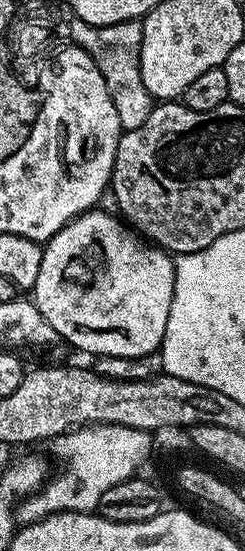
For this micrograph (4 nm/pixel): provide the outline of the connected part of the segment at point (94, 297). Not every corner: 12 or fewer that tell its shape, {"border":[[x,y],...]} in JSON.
{"border":[[90,210],[44,245],[31,299],[90,357],[152,356],[170,253]]}

